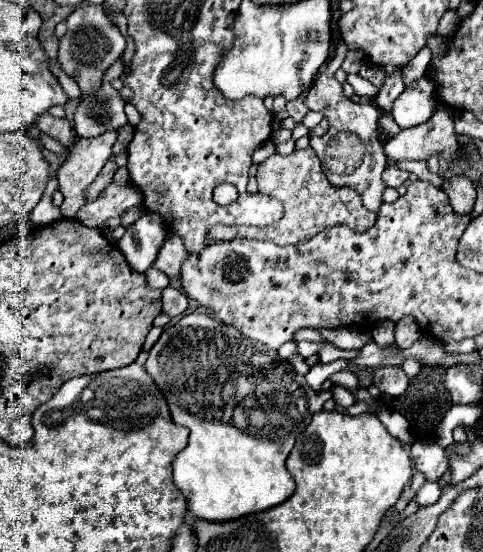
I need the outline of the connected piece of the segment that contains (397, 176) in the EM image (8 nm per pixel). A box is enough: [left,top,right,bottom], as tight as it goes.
[382,166,410,188]

